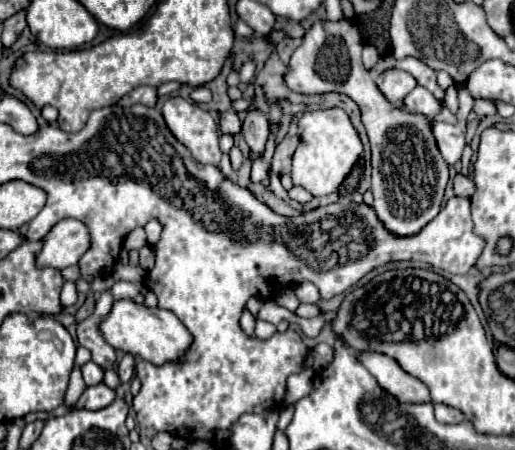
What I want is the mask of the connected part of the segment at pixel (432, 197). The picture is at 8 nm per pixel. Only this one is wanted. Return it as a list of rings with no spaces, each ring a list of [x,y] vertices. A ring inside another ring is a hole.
[[[346,19],[314,21],[312,27],[306,29],[306,35],[304,35],[300,47],[292,53],[290,71],[288,71],[286,81],[288,81],[288,87],[298,93],[312,95],[312,93],[336,91],[336,93],[346,93],[360,105],[362,121],[364,121],[364,127],[366,127],[366,133],[368,133],[370,145],[372,145],[372,193],[374,193],[372,207],[374,207],[378,219],[384,223],[386,231],[390,231],[396,237],[414,237],[440,211],[440,205],[444,199],[444,189],[448,183],[448,165],[442,159],[442,155],[436,147],[436,141],[432,137],[432,131],[428,125],[430,119],[424,115],[404,111],[404,109],[396,109],[374,85],[374,77],[362,65],[360,53],[362,53],[362,37],[354,23],[350,23]]]

